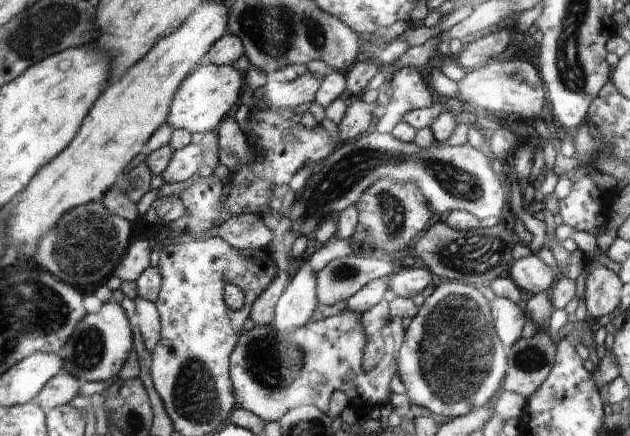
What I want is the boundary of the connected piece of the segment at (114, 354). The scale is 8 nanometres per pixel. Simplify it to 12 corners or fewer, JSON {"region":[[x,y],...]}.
{"region":[[119,303],[84,315],[57,354],[82,383],[118,375],[132,329]]}

